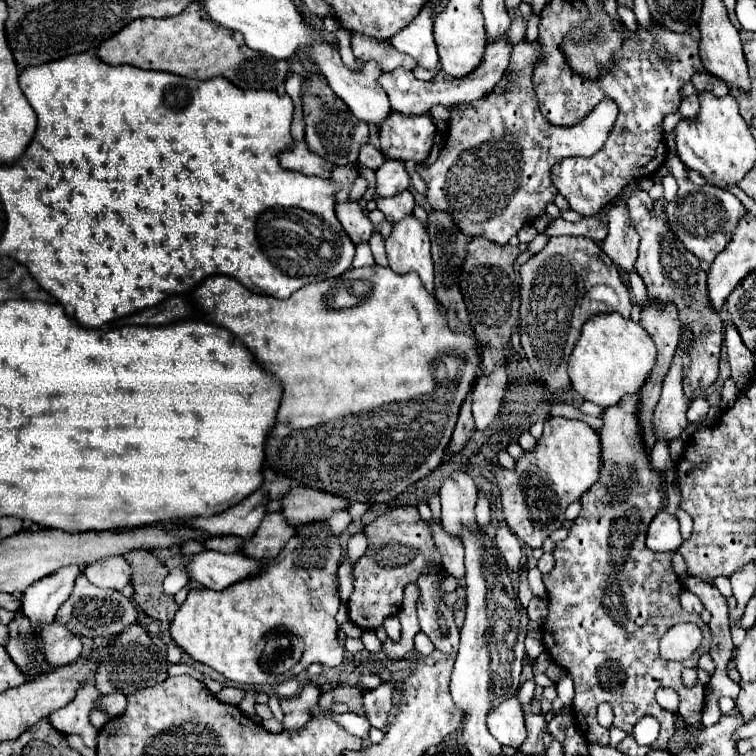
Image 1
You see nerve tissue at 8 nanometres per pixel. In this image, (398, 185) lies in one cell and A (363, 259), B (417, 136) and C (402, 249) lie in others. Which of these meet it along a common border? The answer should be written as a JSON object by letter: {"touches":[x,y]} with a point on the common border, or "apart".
{"A":"apart","B":{"touches":[395,160]},"C":"apart"}

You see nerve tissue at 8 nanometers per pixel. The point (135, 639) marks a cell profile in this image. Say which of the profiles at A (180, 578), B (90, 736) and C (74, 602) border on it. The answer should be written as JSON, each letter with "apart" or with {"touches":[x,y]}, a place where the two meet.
{"A":"apart","B":{"touches":[95,687]},"C":{"touches":[122,631]}}

